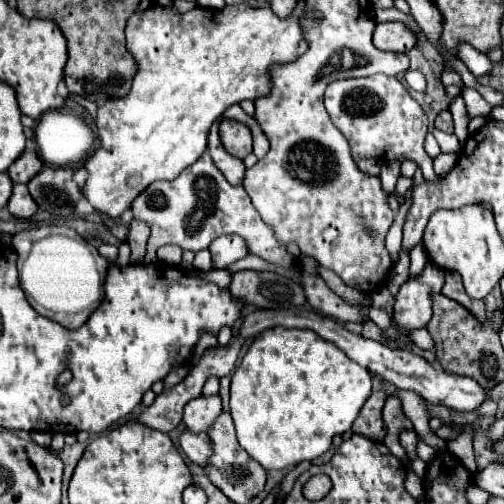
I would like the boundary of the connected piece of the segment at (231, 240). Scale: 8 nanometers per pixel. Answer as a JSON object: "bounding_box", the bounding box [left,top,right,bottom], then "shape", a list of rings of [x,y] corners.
{"bounding_box":[210,234,250,268],"shape":[[[235,234],[216,238],[216,242],[210,246],[210,252],[214,258],[214,268],[226,268],[228,264],[250,254],[246,242]]]}

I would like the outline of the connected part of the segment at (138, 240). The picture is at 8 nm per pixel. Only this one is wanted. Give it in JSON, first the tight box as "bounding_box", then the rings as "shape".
{"bounding_box":[128,220,148,262],"shape":[[[132,220],[128,233],[128,244],[132,248],[132,262],[143,262],[146,255],[146,240],[148,240],[148,226],[144,222]]]}

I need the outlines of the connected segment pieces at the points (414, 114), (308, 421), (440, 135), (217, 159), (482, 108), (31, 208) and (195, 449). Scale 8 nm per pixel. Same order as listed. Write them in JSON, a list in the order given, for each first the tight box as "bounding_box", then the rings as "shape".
[{"bounding_box":[324,74,442,182],"shape":[[[374,74],[368,78],[334,80],[326,88],[324,106],[334,126],[348,138],[356,160],[362,156],[374,156],[382,162],[402,162],[406,158],[412,158],[418,162],[418,168],[422,168],[426,182],[442,182],[442,178],[432,170],[432,158],[424,150],[424,138],[428,134],[426,112],[396,76]]]},{"bounding_box":[230,328,370,470],"shape":[[[268,328],[256,336],[230,384],[230,414],[240,446],[266,470],[322,456],[336,434],[350,430],[370,396],[370,372],[312,330]]]},{"bounding_box":[432,130,462,154],"shape":[[[434,130],[432,134],[434,134],[434,138],[438,140],[442,152],[452,152],[452,154],[458,154],[458,152],[460,152],[462,144],[460,144],[460,140],[456,138],[456,134],[446,134],[446,132],[440,132],[440,130]]]},{"bounding_box":[208,124,246,186],"shape":[[[218,124],[212,126],[210,136],[208,136],[208,152],[214,160],[214,164],[218,166],[218,170],[226,176],[228,182],[232,182],[232,186],[242,186],[244,182],[244,174],[246,174],[246,166],[242,160],[232,158],[232,154],[228,154],[220,142],[218,136]]]},{"bounding_box":[462,88,492,119],"shape":[[[462,88],[462,96],[466,100],[466,108],[468,108],[468,118],[472,119],[478,114],[488,116],[492,106],[474,90],[474,88]]]},{"bounding_box":[8,184,38,218],"shape":[[[14,184],[14,192],[10,196],[8,210],[10,210],[10,214],[14,214],[18,218],[32,218],[36,214],[38,206],[32,200],[32,196],[28,194],[28,188],[24,184]]]},{"bounding_box":[180,430,212,466],"shape":[[[184,430],[180,434],[180,448],[194,464],[198,464],[198,466],[210,464],[212,442],[210,442],[208,434],[192,434],[192,432]]]}]

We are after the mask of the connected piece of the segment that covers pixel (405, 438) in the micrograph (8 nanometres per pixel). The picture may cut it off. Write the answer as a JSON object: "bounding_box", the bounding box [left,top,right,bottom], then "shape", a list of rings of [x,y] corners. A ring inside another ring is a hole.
{"bounding_box":[400,430,418,456],"shape":[[[402,430],[402,432],[400,432],[400,444],[402,444],[402,448],[408,452],[408,456],[412,456],[414,450],[416,450],[416,444],[418,444],[416,432],[414,432],[414,430]]]}

